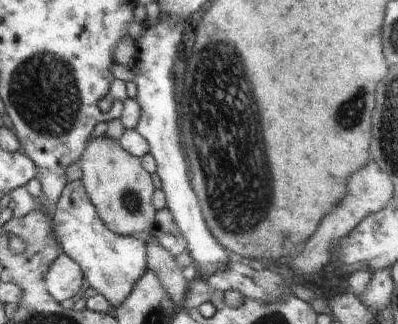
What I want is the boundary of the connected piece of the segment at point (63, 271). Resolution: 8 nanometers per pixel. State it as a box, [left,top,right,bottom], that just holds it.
[45,251,82,303]

